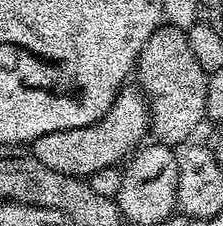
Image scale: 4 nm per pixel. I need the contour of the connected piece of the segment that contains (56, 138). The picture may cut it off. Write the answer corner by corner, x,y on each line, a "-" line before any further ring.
124,87
119,90
115,102
100,121
65,131
49,131
49,135
41,135
30,142
29,148
33,155
37,155
40,163
45,163
45,167
61,171
61,175
86,179
93,175
93,171
101,171
101,167
119,165
128,155
134,154
144,144
150,128
151,110
147,107
143,90
138,87

